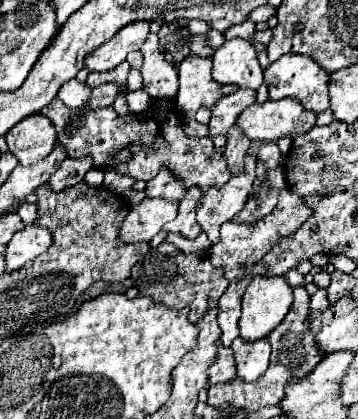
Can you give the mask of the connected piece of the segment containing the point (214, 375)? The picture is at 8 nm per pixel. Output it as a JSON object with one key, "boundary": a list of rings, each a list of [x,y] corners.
{"boundary":[[[220,339],[216,341],[216,347],[218,347],[218,355],[216,355],[216,361],[208,367],[208,381],[210,383],[232,381],[236,377],[234,375],[236,363],[234,363],[234,357],[232,357],[232,349],[224,347]]]}

